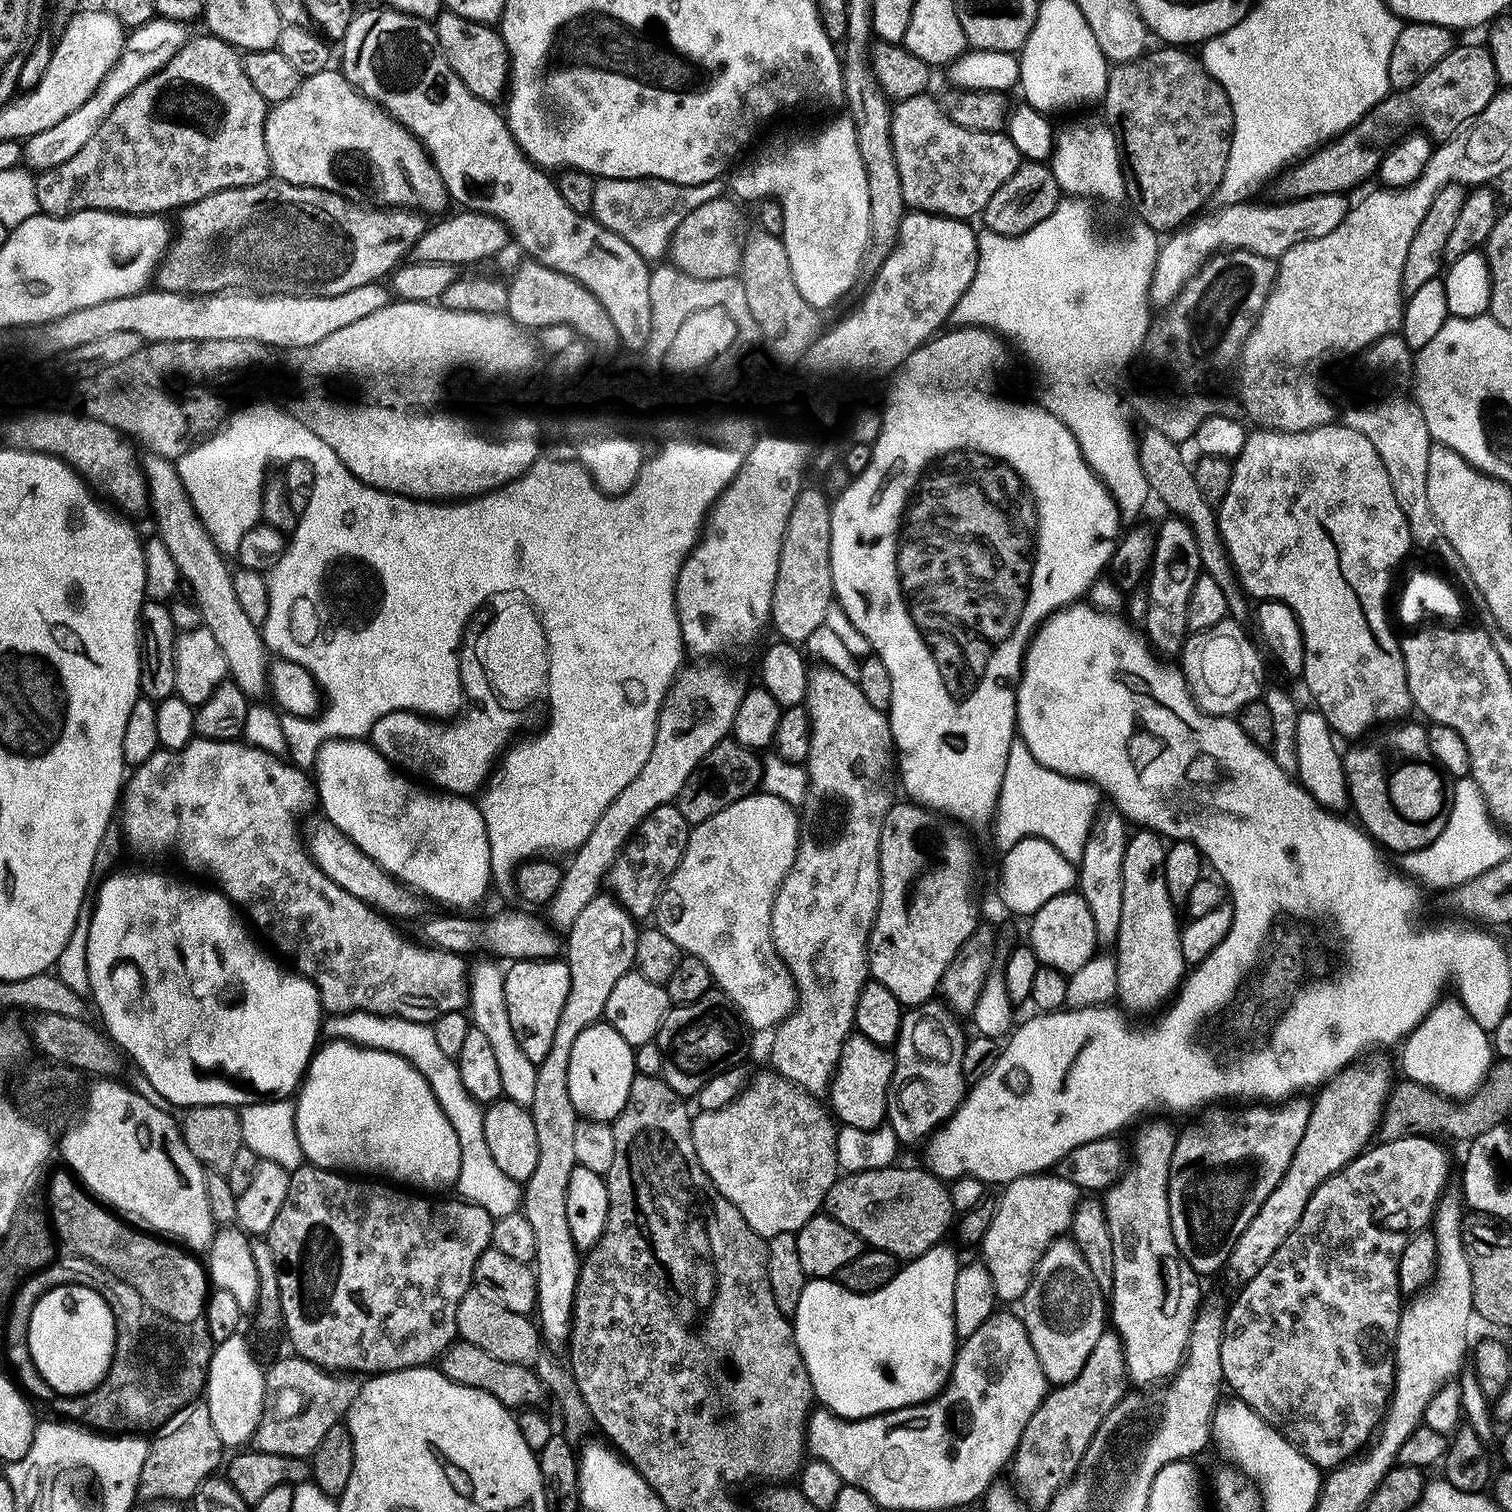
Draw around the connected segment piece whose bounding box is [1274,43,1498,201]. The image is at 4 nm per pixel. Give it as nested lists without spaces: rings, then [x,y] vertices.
[[[1483,43],[1454,46],[1413,88],[1385,96],[1353,128],[1285,168],[1274,180],[1280,195],[1277,197],[1286,201],[1331,192],[1351,193],[1351,188],[1358,187],[1367,176],[1377,175],[1382,153],[1392,147],[1401,133],[1411,129],[1415,120],[1433,141],[1443,142],[1473,120],[1495,98],[1497,91],[1494,58],[1490,58],[1487,47]]]

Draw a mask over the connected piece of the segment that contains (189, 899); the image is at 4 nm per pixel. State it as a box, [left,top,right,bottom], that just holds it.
[86,871,322,1106]

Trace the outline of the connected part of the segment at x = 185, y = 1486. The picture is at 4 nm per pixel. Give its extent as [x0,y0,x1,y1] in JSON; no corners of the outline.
[137,1398,226,1502]

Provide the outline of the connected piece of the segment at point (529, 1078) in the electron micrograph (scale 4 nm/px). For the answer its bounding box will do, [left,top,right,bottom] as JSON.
[466,958,537,1094]

